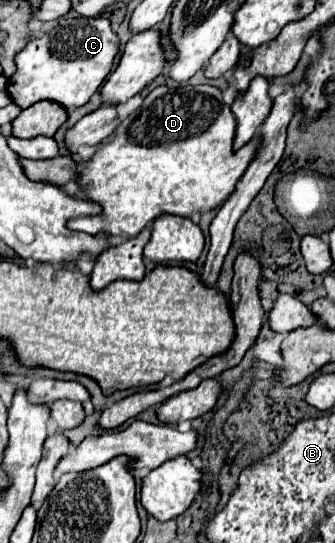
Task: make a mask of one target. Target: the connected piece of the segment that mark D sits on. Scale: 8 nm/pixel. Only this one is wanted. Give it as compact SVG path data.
M181 84L177 88L157 86L147 94L143 106L129 114L117 128L115 136L103 144L95 156L87 162L85 170L79 174L77 182L87 186L89 200L101 204L103 212L95 218L77 218L69 222L69 228L97 234L107 232L109 236L117 236L121 232L129 236L137 236L149 222L153 222L161 214L177 214L191 216L193 212L209 212L221 206L237 186L237 180L253 162L257 154L259 136L249 140L241 150L233 150L237 120L227 104L223 104L223 94L215 86L191 86Z

